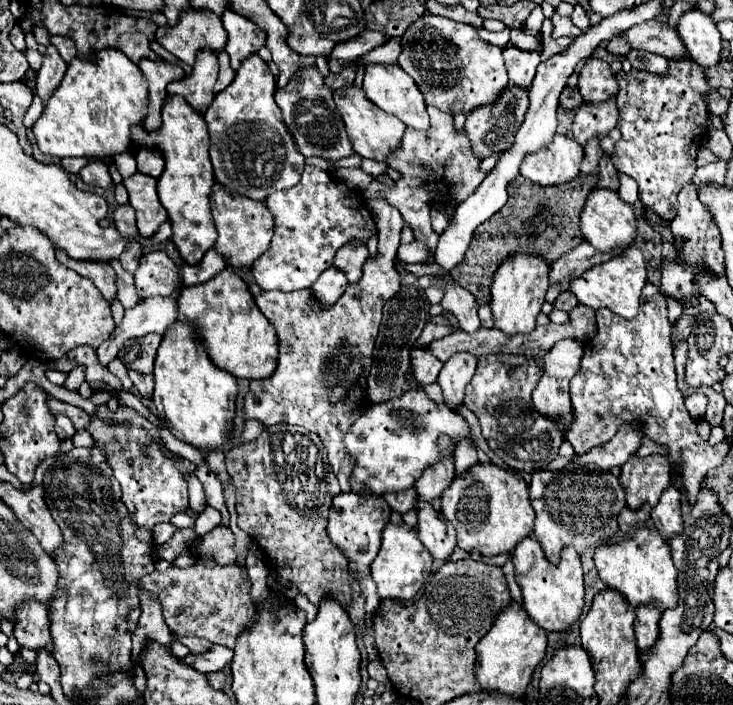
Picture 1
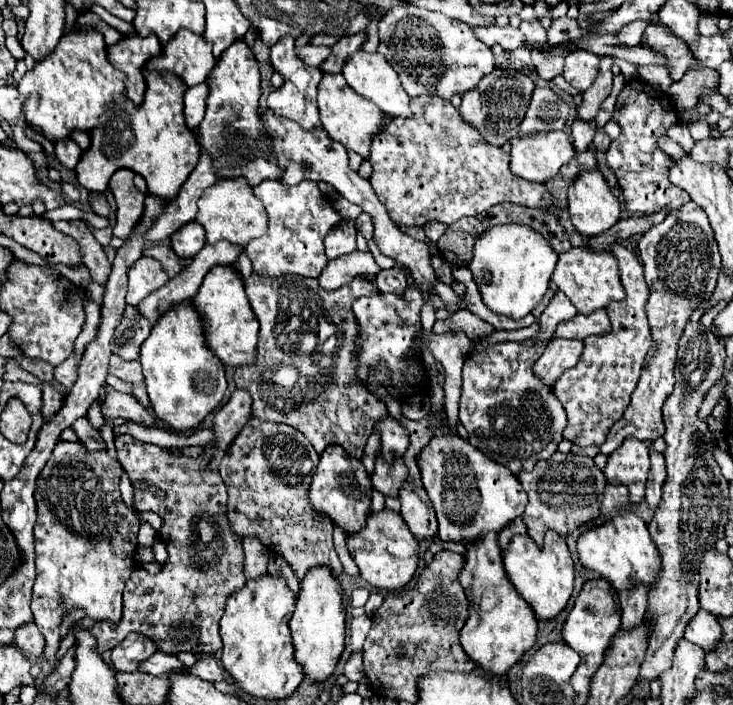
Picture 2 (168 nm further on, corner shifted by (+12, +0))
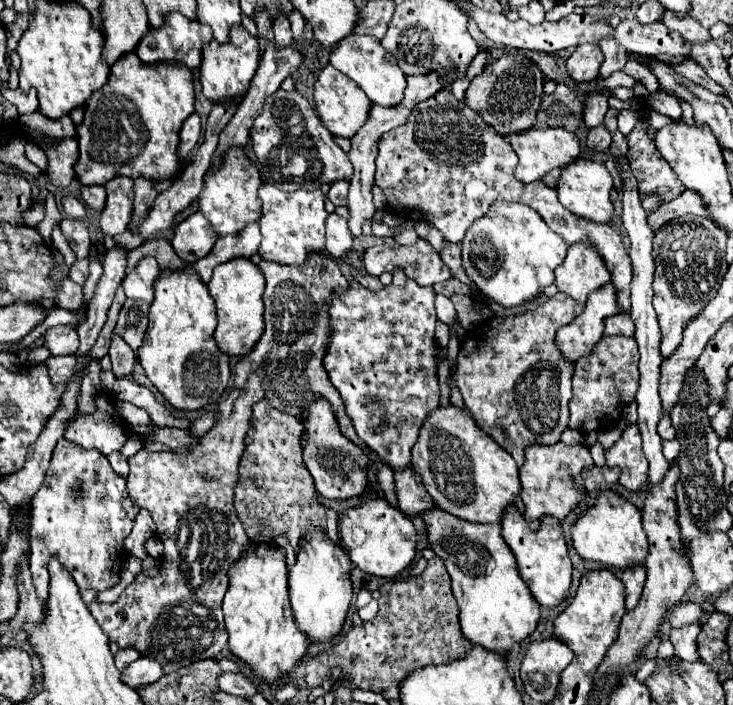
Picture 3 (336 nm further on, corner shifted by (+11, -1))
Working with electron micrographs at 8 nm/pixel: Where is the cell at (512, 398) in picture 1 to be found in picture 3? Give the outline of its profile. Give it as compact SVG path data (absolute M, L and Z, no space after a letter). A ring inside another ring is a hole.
M557 292L553 298L545 300L531 312L511 314L505 318L487 318L479 328L471 330L463 340L457 354L457 364L453 370L453 386L459 388L465 408L473 414L481 430L505 448L515 462L521 466L525 462L523 450L529 444L553 444L559 440L561 432L569 422L569 402L571 402L571 376L575 362L567 360L555 342L555 332L559 326L569 324L583 312L583 304L573 302L569 296Z

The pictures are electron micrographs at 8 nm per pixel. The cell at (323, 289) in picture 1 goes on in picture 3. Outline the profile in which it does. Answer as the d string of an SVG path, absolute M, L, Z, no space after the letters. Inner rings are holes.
M419 238L413 246L373 246L365 252L363 266L373 276L403 270L407 278L421 286L433 286L455 278L451 268L443 264L439 252L435 252L425 238Z

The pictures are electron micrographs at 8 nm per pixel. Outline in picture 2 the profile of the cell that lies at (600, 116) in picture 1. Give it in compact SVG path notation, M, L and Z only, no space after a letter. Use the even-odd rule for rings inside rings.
M602 57L600 59L600 73L594 81L594 85L584 91L582 95L582 103L576 107L576 115L578 119L582 121L590 121L596 117L600 105L610 97L610 91L612 91L612 59L610 57Z

